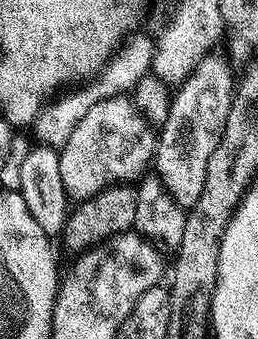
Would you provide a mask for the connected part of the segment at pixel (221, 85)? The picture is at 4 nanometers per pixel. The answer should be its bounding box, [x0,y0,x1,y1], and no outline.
[154,56,233,211]

